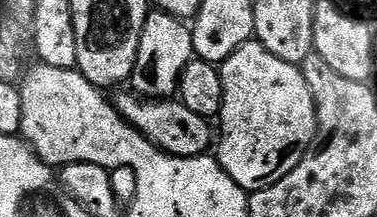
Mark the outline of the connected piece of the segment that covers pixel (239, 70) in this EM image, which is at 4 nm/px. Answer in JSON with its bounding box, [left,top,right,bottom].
[216,39,318,194]

